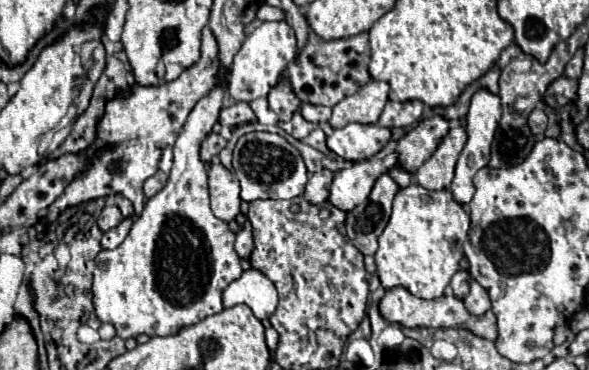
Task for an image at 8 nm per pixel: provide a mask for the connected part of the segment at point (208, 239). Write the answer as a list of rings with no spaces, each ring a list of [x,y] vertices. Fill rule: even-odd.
[[[216,88],[194,106],[184,124],[184,132],[174,144],[174,166],[170,170],[168,184],[146,202],[126,240],[118,248],[102,250],[96,256],[92,284],[94,310],[98,320],[112,324],[116,334],[124,340],[138,338],[140,334],[148,334],[150,338],[178,334],[178,330],[192,326],[206,316],[222,312],[222,290],[242,274],[240,258],[234,250],[234,234],[230,232],[228,224],[218,220],[210,210],[208,172],[200,160],[200,144],[212,132],[212,126],[218,120],[222,96],[224,90]]]

